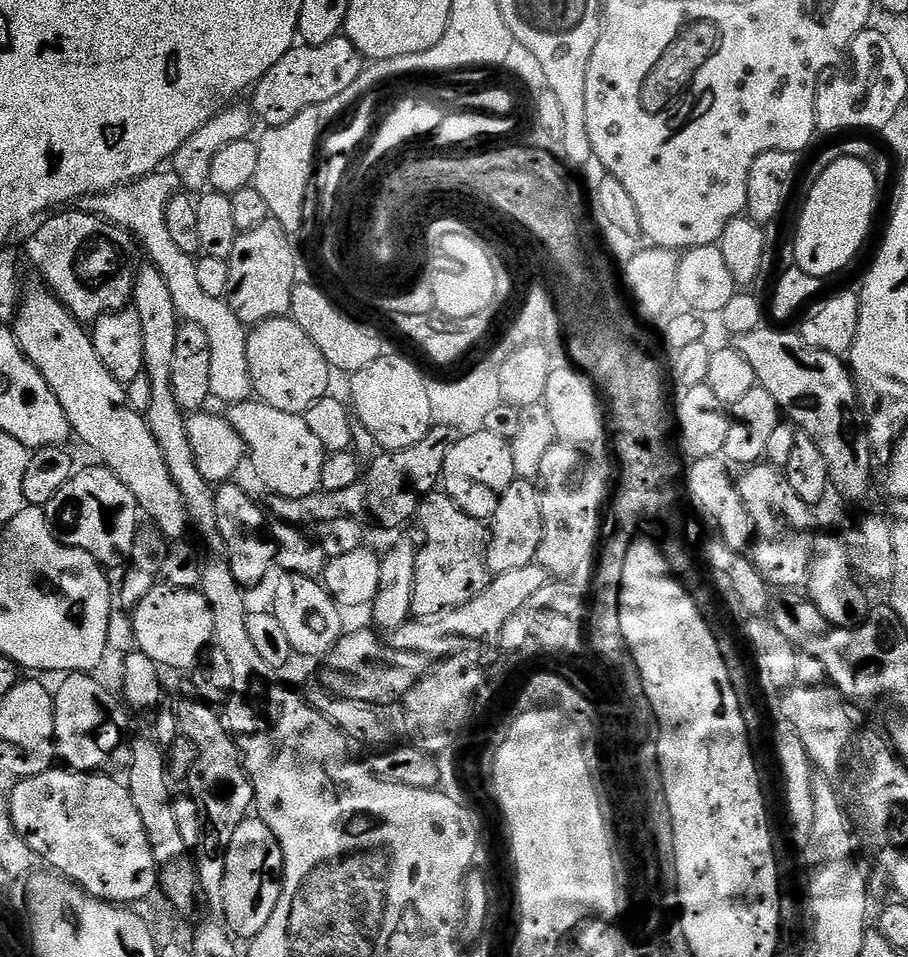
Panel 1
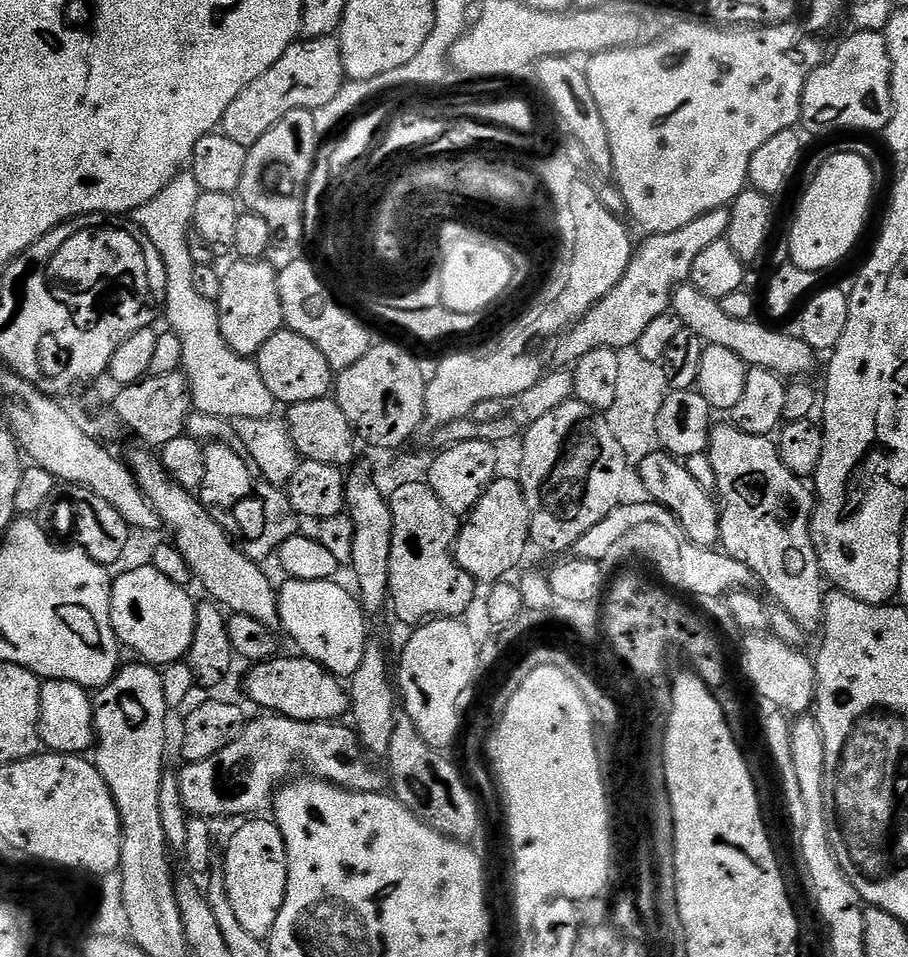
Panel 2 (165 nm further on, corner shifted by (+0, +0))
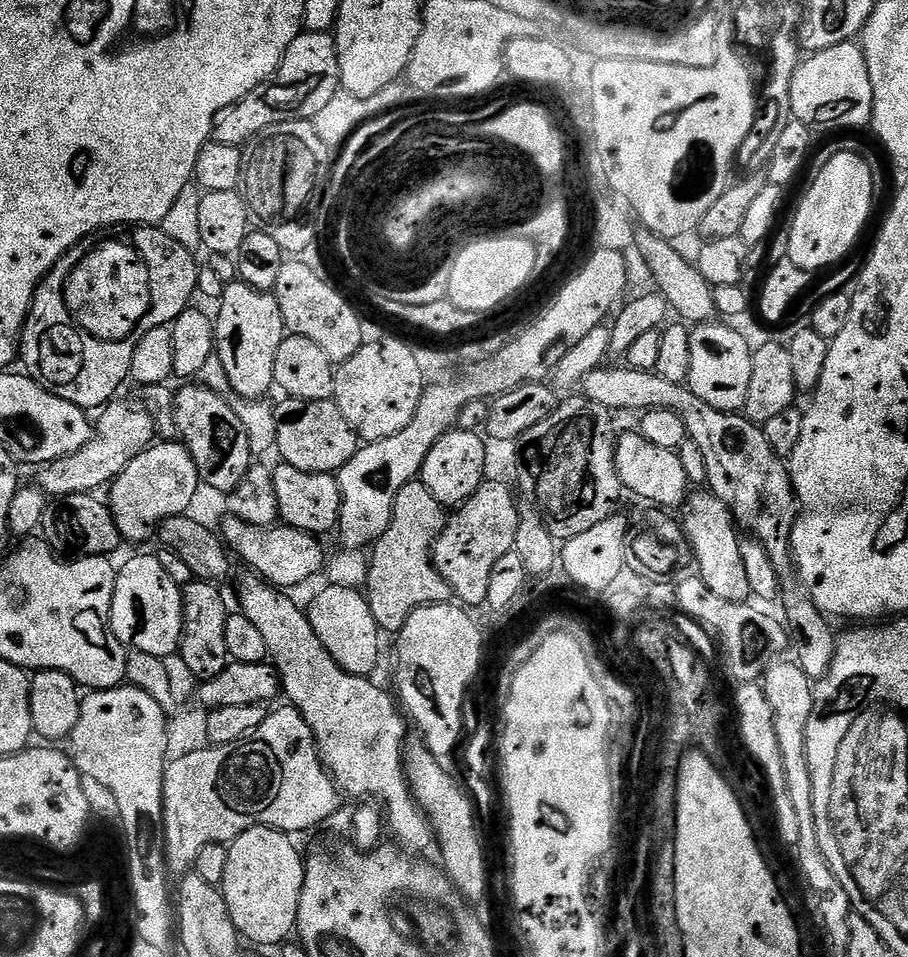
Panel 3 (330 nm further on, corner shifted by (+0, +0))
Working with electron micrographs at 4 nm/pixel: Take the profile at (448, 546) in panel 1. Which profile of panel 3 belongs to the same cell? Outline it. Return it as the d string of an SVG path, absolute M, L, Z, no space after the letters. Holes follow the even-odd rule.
M419 478L398 490L398 498L394 498L390 526L386 526L379 540L371 545L368 561L366 595L370 614L374 614L374 622L380 627L381 633L399 634L410 614L414 614L414 610L424 608L428 604L446 604L453 599L452 587L444 581L442 574L432 563L432 550L436 547L436 540L442 534L445 523L444 505L438 502L438 498L434 498L434 494L430 494L430 490L426 490Z

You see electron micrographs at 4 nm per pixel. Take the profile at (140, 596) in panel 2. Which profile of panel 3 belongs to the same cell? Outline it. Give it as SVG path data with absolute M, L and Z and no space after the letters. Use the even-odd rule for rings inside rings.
M159 555L132 556L124 565L119 565L116 573L116 585L112 595L112 633L131 651L141 651L159 657L174 655L180 651L180 636L184 632L184 593L181 585L166 574Z

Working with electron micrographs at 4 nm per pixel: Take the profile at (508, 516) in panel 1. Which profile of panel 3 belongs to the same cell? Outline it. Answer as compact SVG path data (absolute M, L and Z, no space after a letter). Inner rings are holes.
M498 482L481 484L480 489L466 503L459 505L447 517L442 534L432 550L432 563L444 581L452 587L453 597L469 609L479 604L487 605L490 574L494 565L498 563L498 558L502 558L502 554L514 549L514 534L518 534L520 510L518 500L512 497L512 491L509 485Z

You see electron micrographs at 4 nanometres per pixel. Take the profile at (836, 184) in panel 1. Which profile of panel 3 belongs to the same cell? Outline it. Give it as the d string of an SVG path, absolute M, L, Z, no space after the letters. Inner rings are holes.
M843 152L829 156L823 162L820 173L805 190L788 232L786 258L809 274L838 263L855 246L874 203L870 166L866 166L862 156Z

